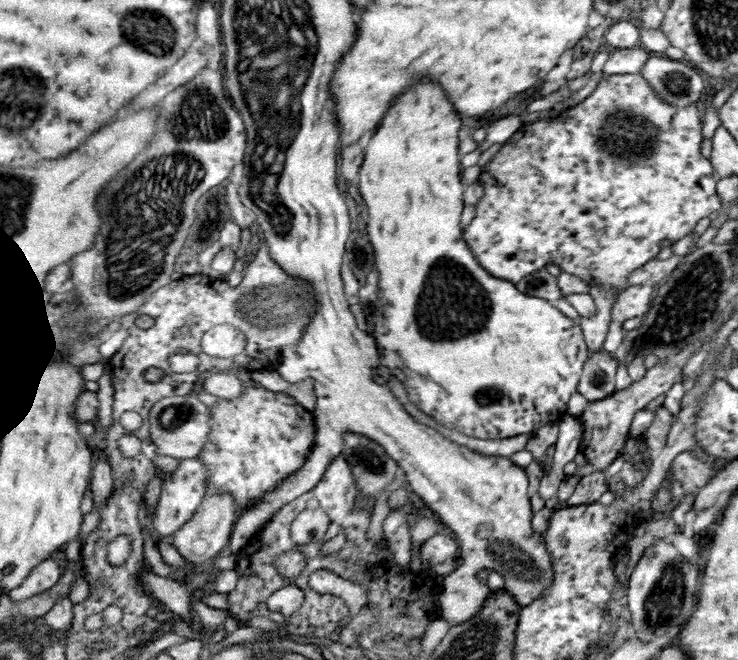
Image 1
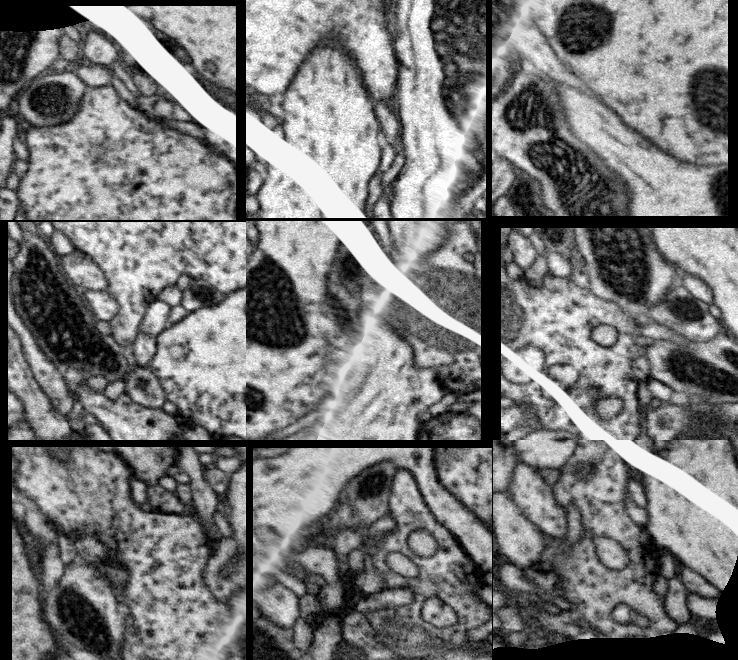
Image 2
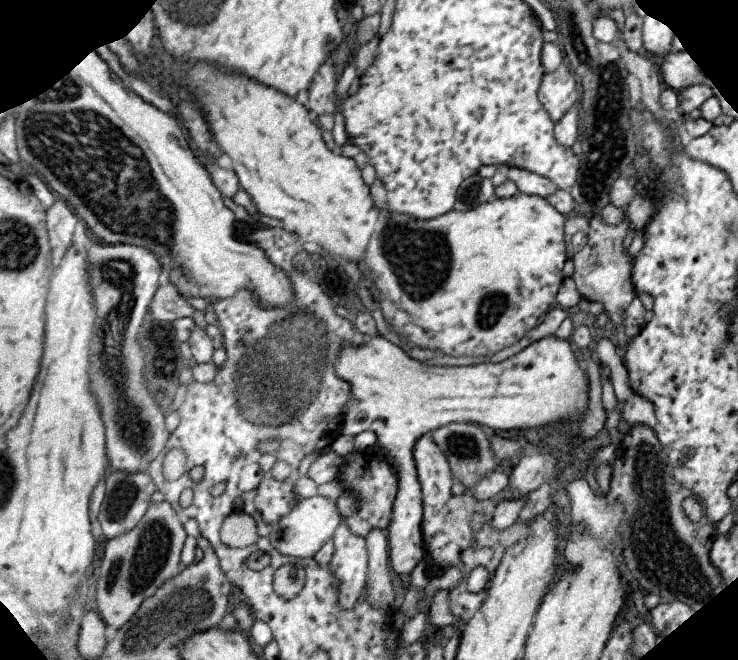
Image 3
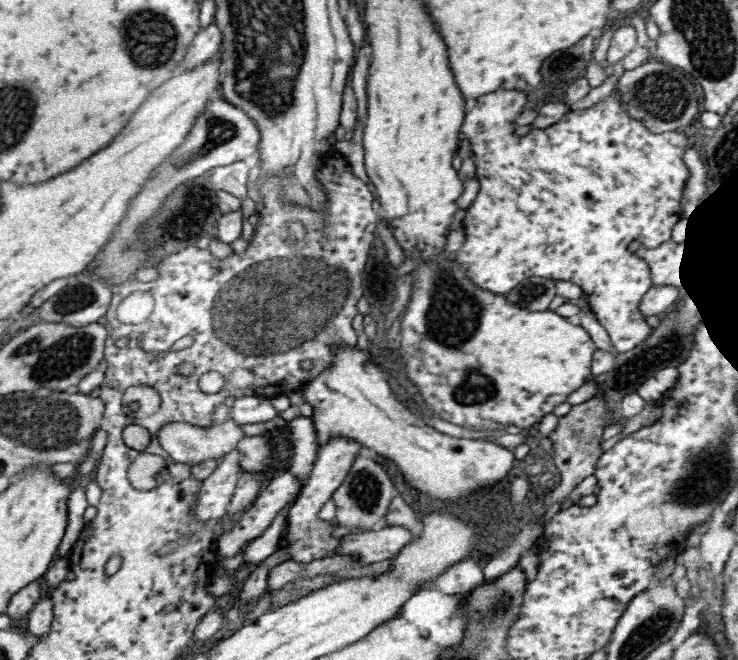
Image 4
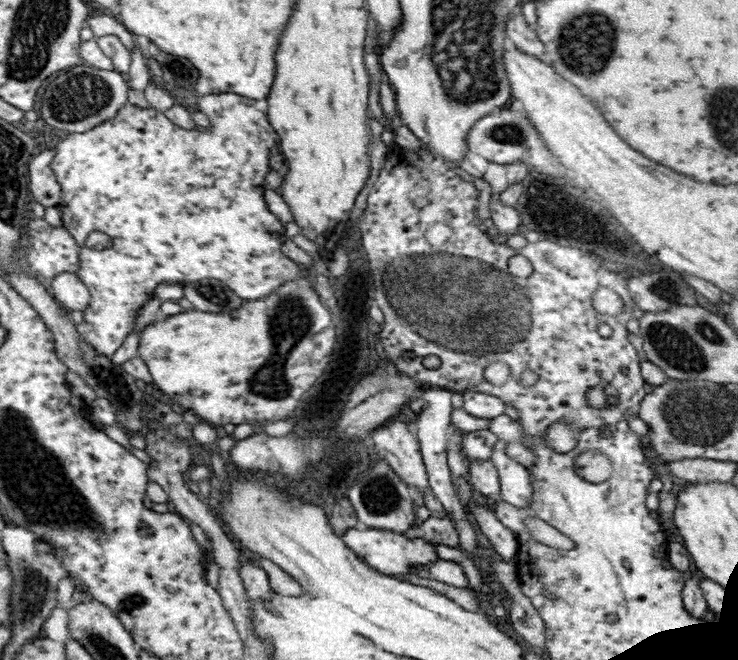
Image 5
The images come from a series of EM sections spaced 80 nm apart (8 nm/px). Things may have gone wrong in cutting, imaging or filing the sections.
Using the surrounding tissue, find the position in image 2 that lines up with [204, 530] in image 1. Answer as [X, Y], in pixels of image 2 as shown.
[522, 533]

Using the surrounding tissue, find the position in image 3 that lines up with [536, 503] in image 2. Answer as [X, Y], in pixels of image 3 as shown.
[345, 575]

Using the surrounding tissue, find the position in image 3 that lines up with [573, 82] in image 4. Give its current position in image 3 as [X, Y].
[367, 9]

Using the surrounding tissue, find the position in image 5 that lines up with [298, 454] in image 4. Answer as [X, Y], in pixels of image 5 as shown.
[440, 449]

